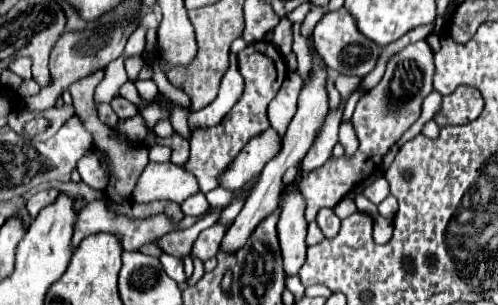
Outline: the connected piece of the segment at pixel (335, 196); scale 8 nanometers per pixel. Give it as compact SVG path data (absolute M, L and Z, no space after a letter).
M420 40L416 44L410 44L402 48L398 54L394 54L388 64L384 78L378 82L376 88L366 92L354 110L352 126L356 132L356 138L360 142L356 154L352 158L344 160L328 160L322 168L312 170L310 174L302 176L298 182L300 192L306 198L306 220L312 222L320 208L328 206L334 208L354 186L364 182L368 176L372 176L382 156L390 150L392 144L400 140L400 136L420 118L420 106L422 100L432 92L432 76L434 76L434 54L426 40Z

